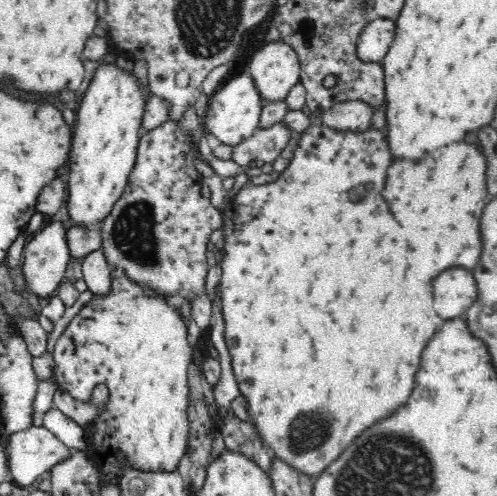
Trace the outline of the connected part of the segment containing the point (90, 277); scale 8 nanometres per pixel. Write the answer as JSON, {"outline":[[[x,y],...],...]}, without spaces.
{"outline":[[[94,250],[82,262],[83,279],[92,296],[106,296],[112,288],[110,265],[101,250]]]}

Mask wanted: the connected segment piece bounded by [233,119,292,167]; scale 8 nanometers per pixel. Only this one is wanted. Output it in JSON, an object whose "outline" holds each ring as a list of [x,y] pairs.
{"outline":[[[283,119],[270,128],[258,128],[250,138],[233,146],[233,159],[243,167],[257,160],[273,163],[289,145],[291,132]]]}

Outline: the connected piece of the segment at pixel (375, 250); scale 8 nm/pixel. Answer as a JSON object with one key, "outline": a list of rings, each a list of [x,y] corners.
{"outline":[[[310,125],[300,134],[298,148],[294,150],[294,156],[290,164],[281,172],[276,180],[265,185],[248,183],[243,186],[233,200],[229,203],[229,210],[223,214],[223,231],[225,243],[225,255],[221,261],[222,280],[220,280],[220,292],[222,303],[222,316],[224,319],[224,336],[231,356],[234,376],[238,383],[239,394],[246,398],[248,414],[254,420],[254,428],[259,439],[271,448],[273,457],[279,458],[288,466],[316,478],[330,466],[342,450],[346,450],[366,428],[374,426],[376,422],[390,416],[394,410],[402,404],[406,404],[408,396],[412,392],[400,392],[400,390],[412,390],[416,372],[420,368],[420,356],[426,344],[432,340],[434,332],[444,324],[444,320],[434,312],[434,277],[428,276],[428,258],[434,256],[434,248],[430,248],[434,242],[434,234],[426,234],[422,240],[420,224],[418,230],[412,226],[402,226],[394,220],[390,214],[388,204],[382,198],[384,182],[386,182],[386,168],[392,162],[385,129],[370,129],[364,132],[344,132],[334,130],[326,125]]]}

